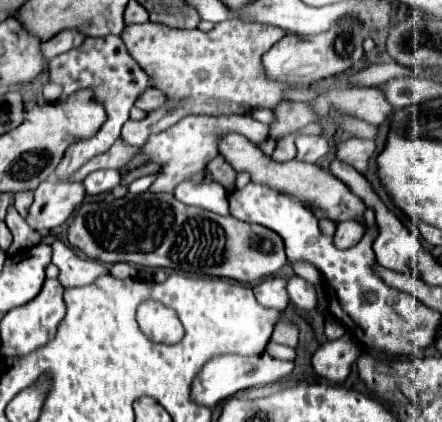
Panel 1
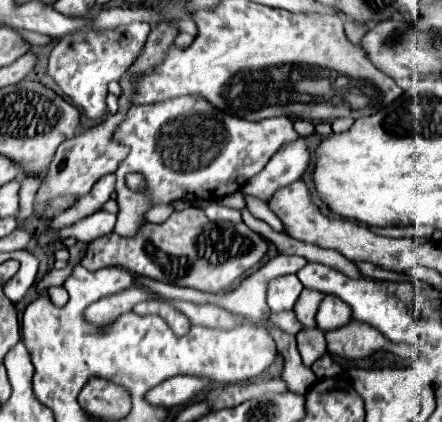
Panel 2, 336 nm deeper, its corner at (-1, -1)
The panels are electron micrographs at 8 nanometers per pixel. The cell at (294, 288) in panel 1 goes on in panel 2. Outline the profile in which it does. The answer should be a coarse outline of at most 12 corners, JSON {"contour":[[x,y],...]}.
{"contour":[[326,296],[316,314],[324,332],[350,322],[350,306]]}

